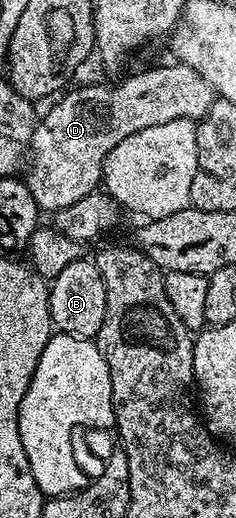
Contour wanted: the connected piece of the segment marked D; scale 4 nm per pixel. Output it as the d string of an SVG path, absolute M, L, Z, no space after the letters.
M179 62L171 63L164 64L161 68L148 68L145 72L122 81L117 88L107 88L104 84L88 84L85 88L73 87L55 101L57 104L45 116L43 113L37 119L36 130L32 135L26 183L30 194L34 194L34 202L41 213L55 214L97 191L104 178L104 163L110 150L114 150L114 146L119 144L127 144L130 134L138 134L138 130L146 130L150 126L162 126L162 122L199 122L208 115L208 111L212 109L214 93L206 78L202 78L202 74L198 74L198 70L190 66Z

